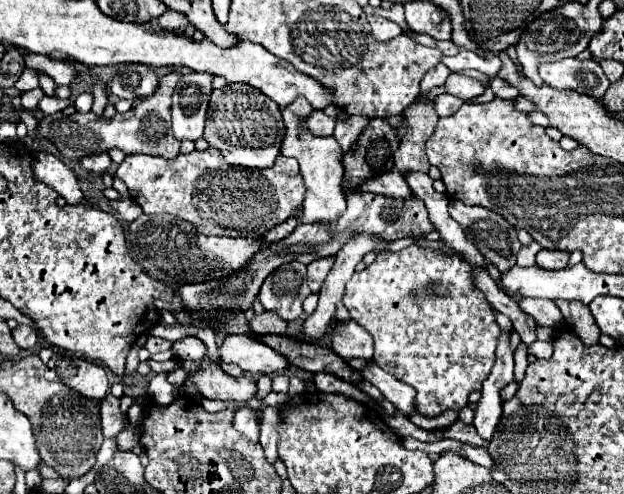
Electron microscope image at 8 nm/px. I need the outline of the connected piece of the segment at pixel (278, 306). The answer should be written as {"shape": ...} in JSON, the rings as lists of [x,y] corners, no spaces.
{"shape":[[[287,262],[265,278],[259,300],[265,310],[273,310],[285,322],[291,322],[301,316],[301,304],[309,294],[307,266],[301,262]]]}

